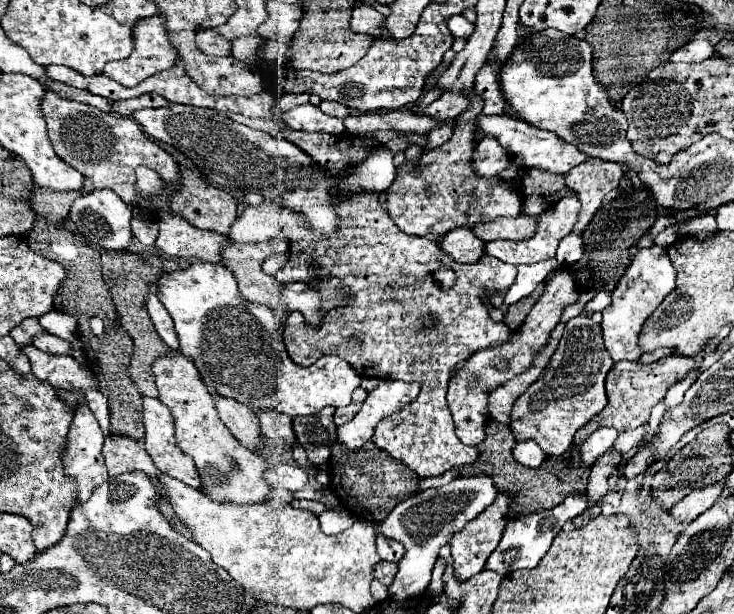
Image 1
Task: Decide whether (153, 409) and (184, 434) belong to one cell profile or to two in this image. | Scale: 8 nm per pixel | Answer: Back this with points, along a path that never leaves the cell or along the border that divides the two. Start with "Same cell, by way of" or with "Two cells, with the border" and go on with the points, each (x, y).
Two cells, with the border (158, 398), (170, 410), (173, 417), (177, 448), (181, 452), (188, 454), (197, 467), (197, 472), (200, 474), (202, 482), (201, 489)

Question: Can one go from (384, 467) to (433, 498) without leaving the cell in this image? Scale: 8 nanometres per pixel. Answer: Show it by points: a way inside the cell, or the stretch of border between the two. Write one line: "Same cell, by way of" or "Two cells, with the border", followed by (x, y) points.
Two cells, with the border (374, 525), (382, 522), (398, 503), (410, 498), (418, 491)

